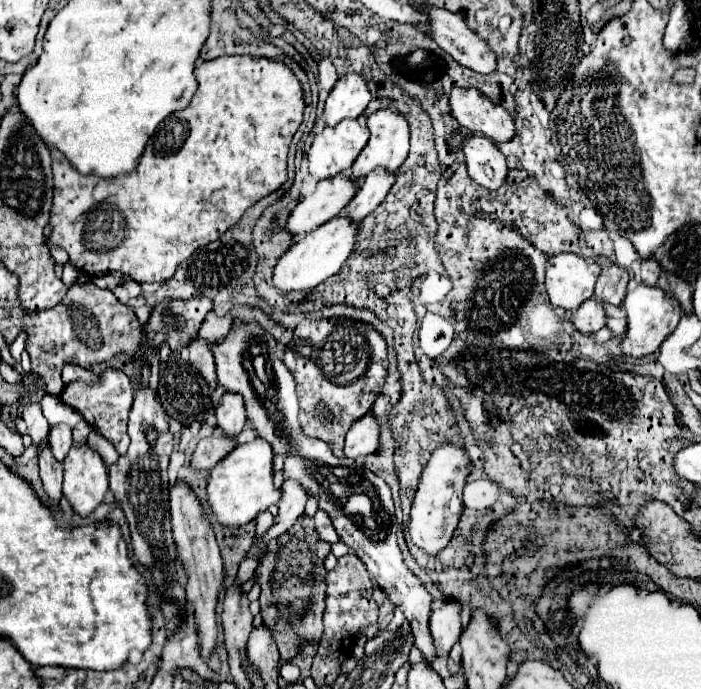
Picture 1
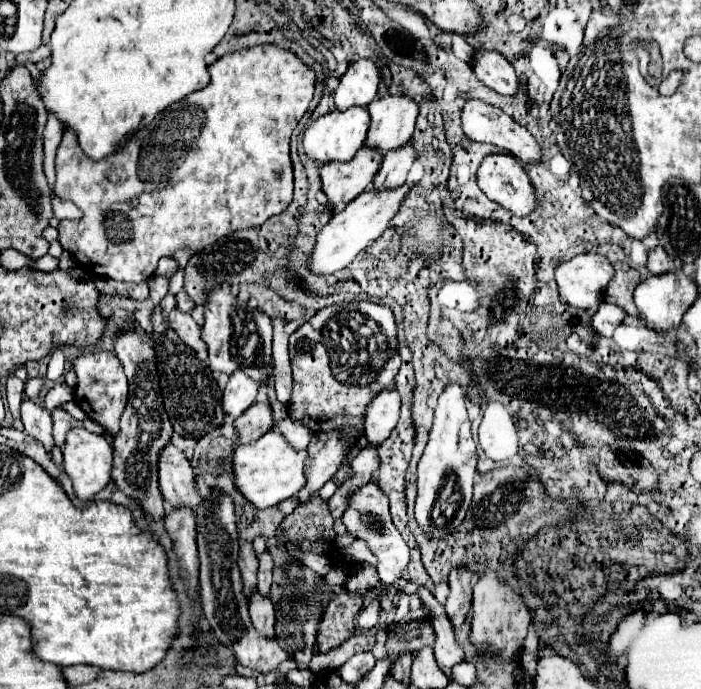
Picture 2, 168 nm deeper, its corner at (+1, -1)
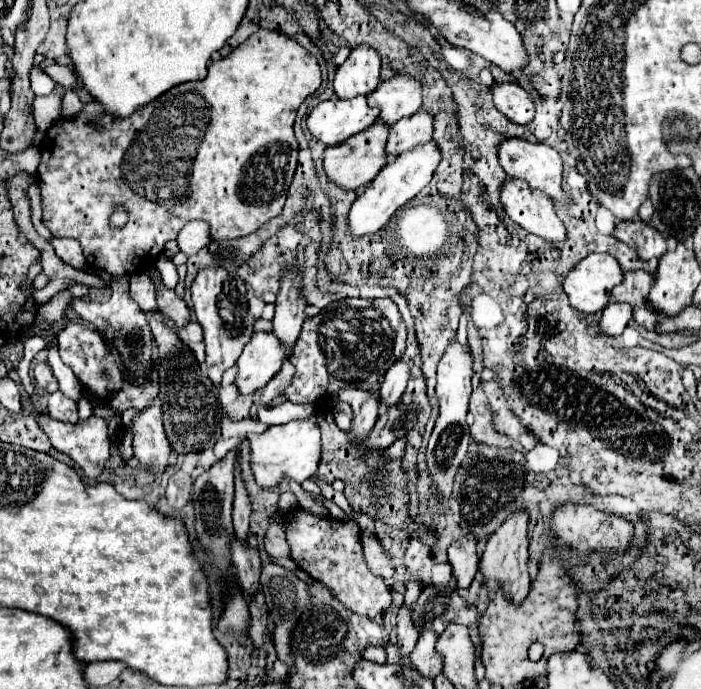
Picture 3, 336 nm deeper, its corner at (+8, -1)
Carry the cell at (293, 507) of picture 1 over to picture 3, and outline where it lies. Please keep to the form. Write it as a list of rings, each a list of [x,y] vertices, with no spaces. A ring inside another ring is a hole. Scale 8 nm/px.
[[[342,389],[330,401],[330,406],[341,401],[350,403],[354,409],[354,429],[350,429],[346,437],[350,443],[360,443],[362,437],[372,431],[378,419],[378,409],[380,409],[378,395],[362,391],[362,389]]]

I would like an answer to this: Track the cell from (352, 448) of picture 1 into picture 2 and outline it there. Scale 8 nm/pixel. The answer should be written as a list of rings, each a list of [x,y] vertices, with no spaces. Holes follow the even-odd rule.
[[[389,385],[377,393],[365,415],[365,437],[367,441],[385,441],[399,421],[401,397],[395,385]]]

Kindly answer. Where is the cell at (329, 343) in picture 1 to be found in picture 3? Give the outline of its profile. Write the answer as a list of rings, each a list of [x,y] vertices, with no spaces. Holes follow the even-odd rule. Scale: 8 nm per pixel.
[[[336,299],[316,317],[304,321],[302,333],[290,357],[292,365],[296,367],[296,375],[292,379],[292,385],[284,393],[292,403],[314,403],[318,405],[318,409],[330,409],[330,399],[334,397],[334,393],[338,393],[338,389],[380,389],[380,381],[386,369],[390,369],[390,365],[394,365],[394,361],[404,355],[404,349],[406,325],[396,303],[392,303],[390,299]]]

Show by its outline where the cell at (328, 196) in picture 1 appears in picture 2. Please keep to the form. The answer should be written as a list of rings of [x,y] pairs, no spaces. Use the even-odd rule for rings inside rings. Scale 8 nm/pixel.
[[[361,147],[351,161],[329,161],[321,167],[323,193],[333,211],[345,207],[353,197],[359,197],[379,171],[383,155],[377,149]]]

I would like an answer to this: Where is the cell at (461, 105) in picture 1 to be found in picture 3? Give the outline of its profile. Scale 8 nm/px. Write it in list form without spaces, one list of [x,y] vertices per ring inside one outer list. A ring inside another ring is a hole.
[[[508,137],[506,141],[502,141],[498,145],[498,159],[500,159],[500,165],[504,167],[504,171],[510,177],[526,179],[532,189],[540,189],[548,197],[566,201],[566,195],[560,189],[560,181],[562,181],[562,159],[560,159],[560,155],[558,155],[556,149],[552,149],[552,147],[544,145],[544,143],[530,143],[530,141],[520,139],[520,137]]]

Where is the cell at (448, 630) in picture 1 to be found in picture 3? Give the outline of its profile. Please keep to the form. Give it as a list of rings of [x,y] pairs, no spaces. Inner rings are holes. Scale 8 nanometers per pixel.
[[[466,535],[448,547],[448,561],[456,577],[456,585],[468,589],[478,571],[478,549],[476,539]]]

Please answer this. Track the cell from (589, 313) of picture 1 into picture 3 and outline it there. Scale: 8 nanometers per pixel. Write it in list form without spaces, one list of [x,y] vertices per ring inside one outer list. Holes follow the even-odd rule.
[[[608,303],[600,313],[598,329],[602,335],[620,335],[632,319],[632,307],[626,303]]]

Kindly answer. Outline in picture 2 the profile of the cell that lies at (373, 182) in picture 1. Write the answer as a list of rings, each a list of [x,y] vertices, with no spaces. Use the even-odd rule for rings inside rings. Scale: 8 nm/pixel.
[[[407,141],[399,149],[387,151],[373,185],[381,185],[381,189],[395,189],[397,185],[403,185],[415,159],[417,151],[413,147],[413,141]]]

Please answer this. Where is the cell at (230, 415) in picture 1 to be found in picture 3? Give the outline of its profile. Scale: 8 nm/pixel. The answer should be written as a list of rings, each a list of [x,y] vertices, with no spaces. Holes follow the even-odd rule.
[[[254,333],[252,341],[236,361],[236,387],[240,395],[252,395],[260,391],[280,369],[284,349],[272,333]]]

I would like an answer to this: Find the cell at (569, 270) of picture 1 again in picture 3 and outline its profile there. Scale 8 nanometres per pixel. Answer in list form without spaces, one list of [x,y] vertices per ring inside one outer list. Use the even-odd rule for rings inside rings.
[[[590,253],[568,275],[562,285],[570,305],[582,313],[598,313],[610,301],[610,291],[622,281],[618,261],[608,253]]]

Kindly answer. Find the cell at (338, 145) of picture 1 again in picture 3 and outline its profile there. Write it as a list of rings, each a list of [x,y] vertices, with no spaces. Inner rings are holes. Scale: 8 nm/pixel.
[[[354,97],[348,101],[328,99],[318,103],[308,119],[306,127],[314,139],[326,147],[342,145],[348,137],[368,129],[378,117],[378,109],[368,107],[366,97]]]

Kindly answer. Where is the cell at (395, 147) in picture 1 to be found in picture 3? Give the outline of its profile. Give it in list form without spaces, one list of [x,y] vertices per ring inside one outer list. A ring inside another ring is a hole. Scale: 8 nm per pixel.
[[[396,75],[380,83],[378,89],[368,95],[368,105],[380,109],[376,123],[384,123],[386,127],[398,123],[402,117],[414,115],[420,103],[422,85],[408,75]]]

